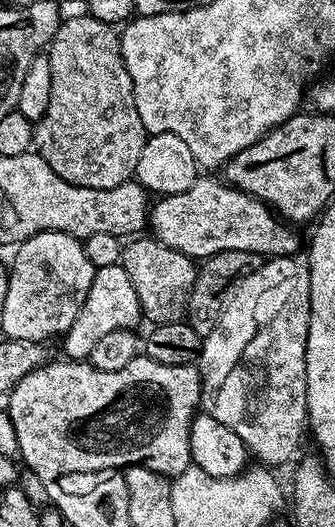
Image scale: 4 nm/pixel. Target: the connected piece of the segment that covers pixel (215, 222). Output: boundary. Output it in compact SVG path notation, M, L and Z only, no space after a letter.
M198 178L187 190L179 194L160 197L152 205L147 217L148 227L153 228L152 235L171 250L179 250L183 254L192 256L194 261L200 262L207 256L214 256L223 250L247 250L251 254L259 254L263 258L274 256L296 257L297 251L302 251L303 240L297 237L298 229L282 220L269 205L255 199L251 194L232 188L224 179L205 180Z

